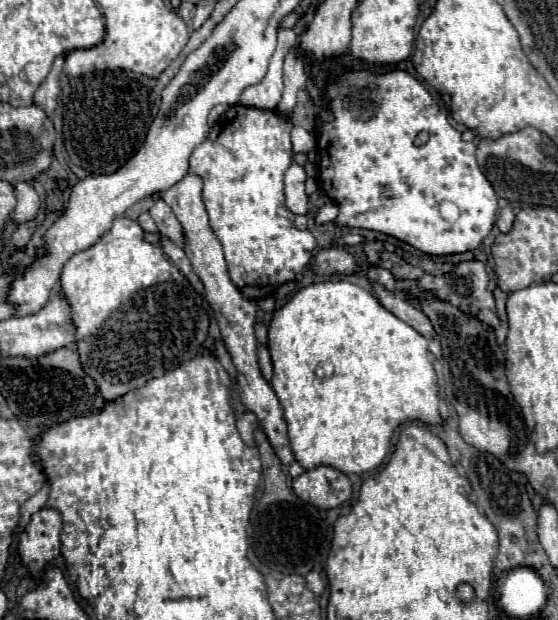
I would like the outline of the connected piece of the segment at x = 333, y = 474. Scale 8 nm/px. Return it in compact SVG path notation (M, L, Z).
M317 466L293 480L293 492L303 502L329 510L351 496L351 482L343 472L331 466Z

